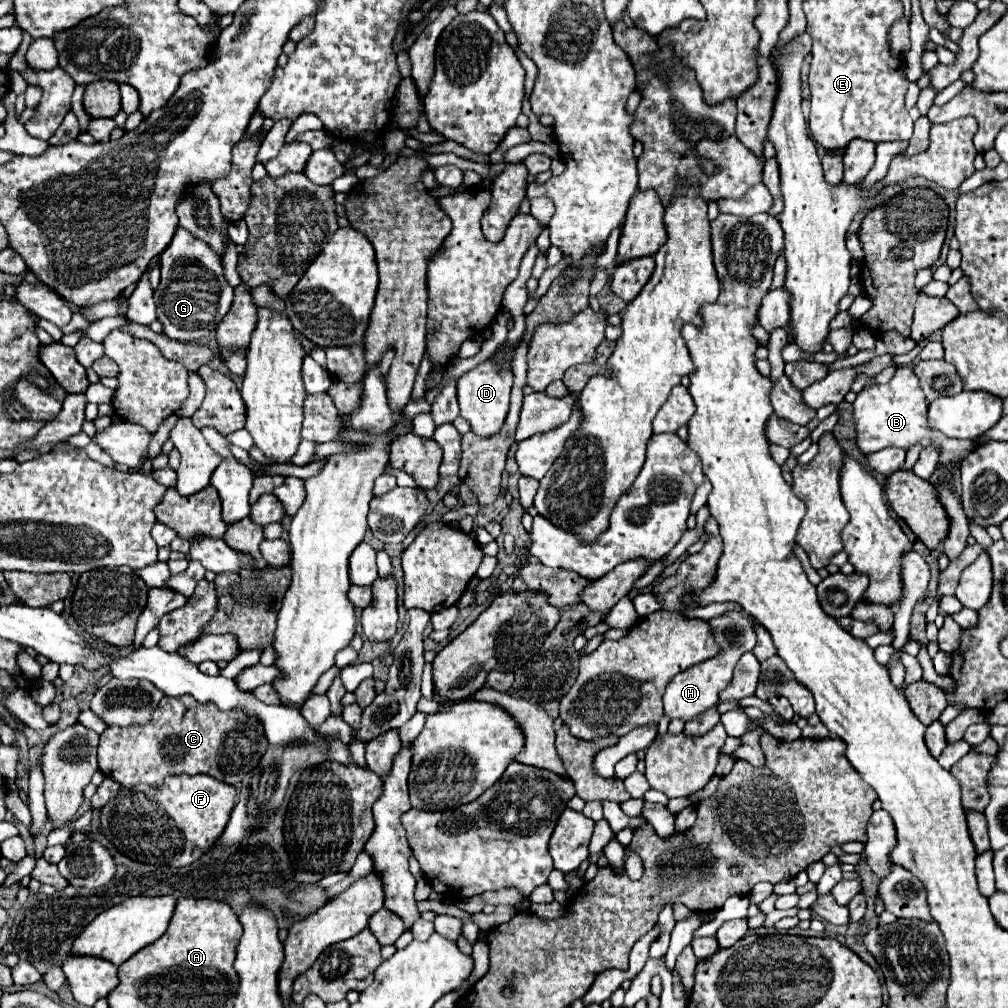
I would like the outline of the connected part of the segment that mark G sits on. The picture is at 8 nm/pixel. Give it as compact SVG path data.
M176 226L174 238L162 252L162 280L154 292L158 320L164 324L164 334L178 342L196 342L208 336L218 322L228 314L234 290L224 278L222 256L204 240L194 240L186 228Z

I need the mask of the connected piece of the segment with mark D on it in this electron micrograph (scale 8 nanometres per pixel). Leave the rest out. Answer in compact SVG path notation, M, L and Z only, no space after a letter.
M490 360L478 364L474 370L466 372L458 382L458 404L460 404L460 416L468 420L472 432L478 436L494 436L500 432L506 414L508 414L508 398L510 398L510 388L512 388L512 372L502 370L494 366Z

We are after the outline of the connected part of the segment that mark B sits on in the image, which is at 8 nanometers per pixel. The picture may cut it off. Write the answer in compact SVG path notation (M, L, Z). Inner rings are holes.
M900 366L888 384L880 384L880 386L872 384L872 386L864 388L858 394L856 402L852 404L856 446L862 452L870 454L870 452L878 452L888 446L910 450L916 444L922 448L926 448L926 444L938 444L938 448L942 448L940 464L954 464L954 460L958 460L958 456L966 458L974 450L974 442L952 440L942 434L936 434L926 424L926 410L928 410L928 402L924 398L924 392L918 386L916 374L908 366Z

